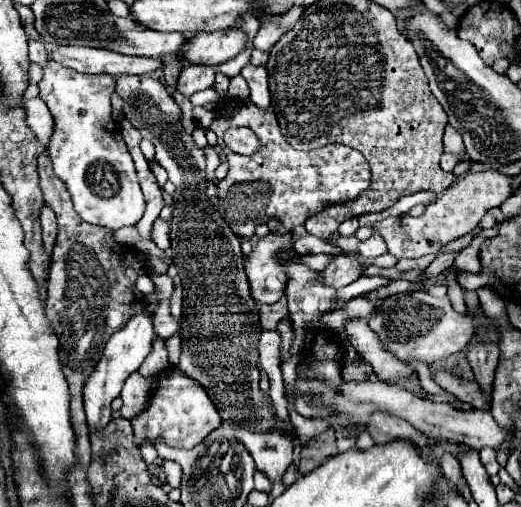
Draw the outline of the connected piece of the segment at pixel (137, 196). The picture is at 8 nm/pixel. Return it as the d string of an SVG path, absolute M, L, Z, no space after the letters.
M50 60L38 88L40 98L54 118L48 156L52 160L54 174L70 192L78 216L84 222L110 230L134 226L144 214L144 196L136 178L132 156L126 150L118 122L112 118L110 96L114 92L114 78L108 74L80 74Z

